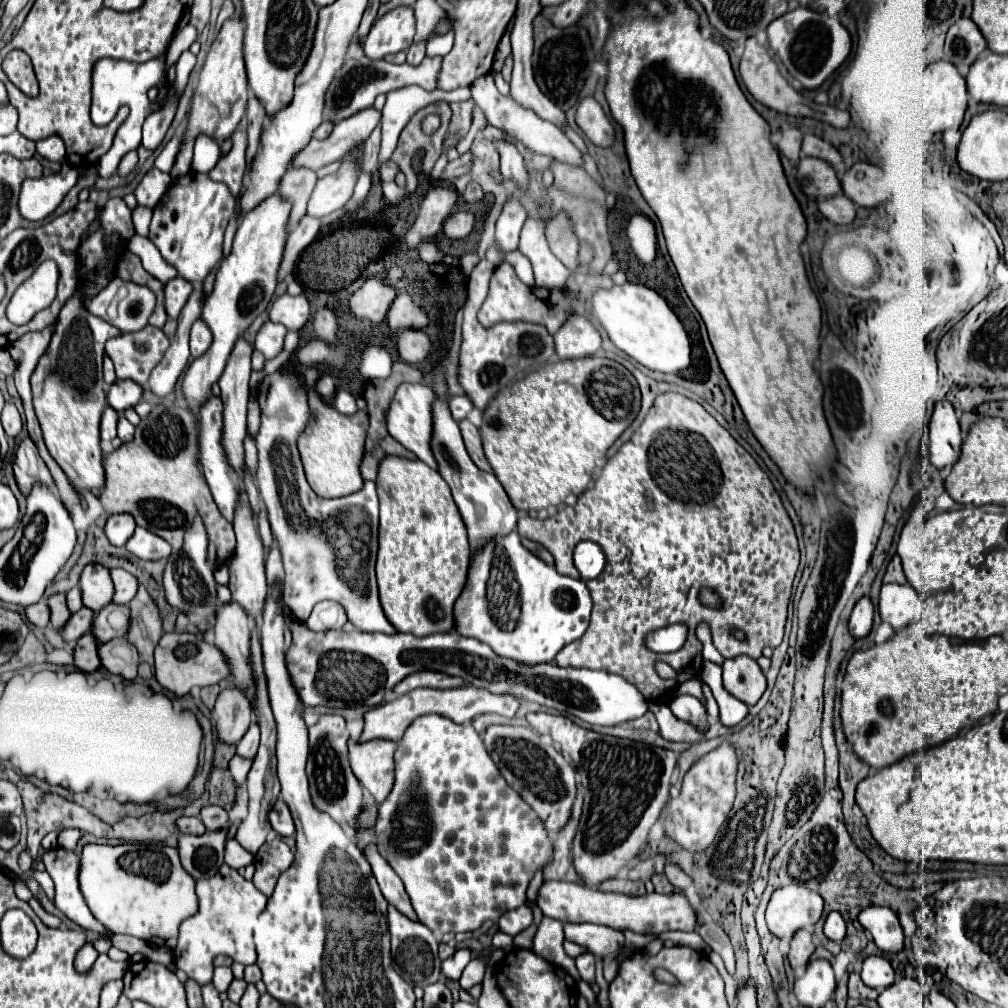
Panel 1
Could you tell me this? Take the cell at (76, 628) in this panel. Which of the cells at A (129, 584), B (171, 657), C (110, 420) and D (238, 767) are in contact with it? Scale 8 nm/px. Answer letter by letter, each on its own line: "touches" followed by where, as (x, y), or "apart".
A: apart
B: apart
C: apart
D: apart

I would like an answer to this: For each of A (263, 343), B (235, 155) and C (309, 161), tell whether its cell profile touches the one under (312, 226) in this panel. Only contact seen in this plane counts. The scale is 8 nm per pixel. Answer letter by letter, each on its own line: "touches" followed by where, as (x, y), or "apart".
A: apart
B: apart
C: apart

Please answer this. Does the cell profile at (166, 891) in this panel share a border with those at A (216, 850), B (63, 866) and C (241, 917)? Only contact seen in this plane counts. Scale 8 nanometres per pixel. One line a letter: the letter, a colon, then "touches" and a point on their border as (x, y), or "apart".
A: touches (189, 873)
B: touches (85, 901)
C: touches (189, 915)

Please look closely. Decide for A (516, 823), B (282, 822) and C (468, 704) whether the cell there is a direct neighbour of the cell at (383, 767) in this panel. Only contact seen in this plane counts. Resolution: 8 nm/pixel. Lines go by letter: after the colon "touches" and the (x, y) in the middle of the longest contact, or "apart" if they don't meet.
A: touches (394, 775)
B: apart
C: touches (378, 738)

